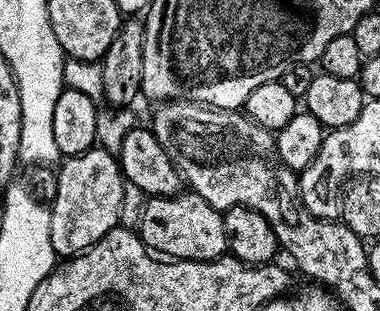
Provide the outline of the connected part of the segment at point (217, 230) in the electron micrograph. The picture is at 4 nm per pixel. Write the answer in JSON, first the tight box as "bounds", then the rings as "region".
{"bounds":[137,193,228,261],"region":[[[194,193],[148,198],[143,204],[137,230],[143,244],[163,257],[209,261],[228,254],[223,212]]]}

